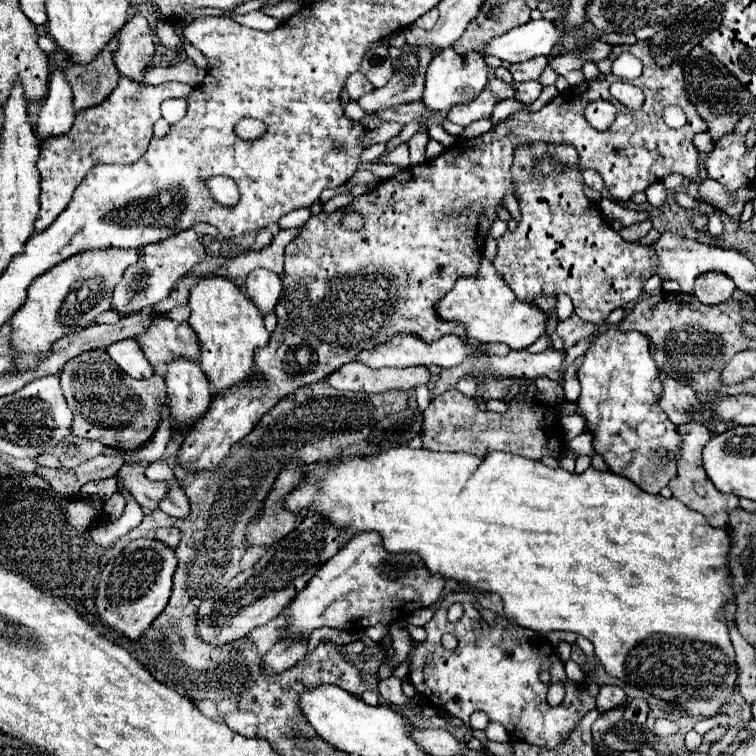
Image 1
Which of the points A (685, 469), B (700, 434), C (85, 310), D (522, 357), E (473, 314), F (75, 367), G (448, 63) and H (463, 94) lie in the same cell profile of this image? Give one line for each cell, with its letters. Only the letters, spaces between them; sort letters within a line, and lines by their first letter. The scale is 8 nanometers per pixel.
A B
C
D
E
F
G H

